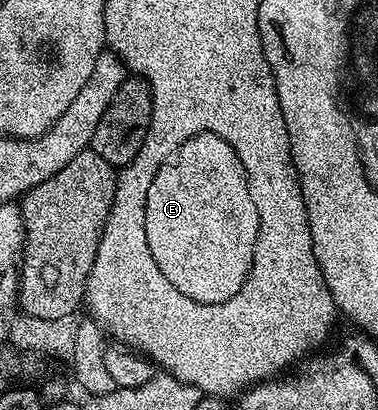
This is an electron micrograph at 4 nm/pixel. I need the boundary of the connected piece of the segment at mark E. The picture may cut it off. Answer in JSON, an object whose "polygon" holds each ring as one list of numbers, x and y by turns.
{"polygon":[[199,133,198,136,191,137,190,140,184,142,180,148,184,152,192,152,192,168,166,168,154,176,146,200,146,240,154,262,158,264,158,268,161,269,166,280,171,282,178,292,182,292,184,296,194,300,195,303,224,303,241,290,242,284,245,283,246,276,252,267,254,244,257,242,258,210,252,200,245,168,243,168,242,162,238,159,238,154,234,152,234,148,231,148,230,144,226,143,226,140,216,133]]}

